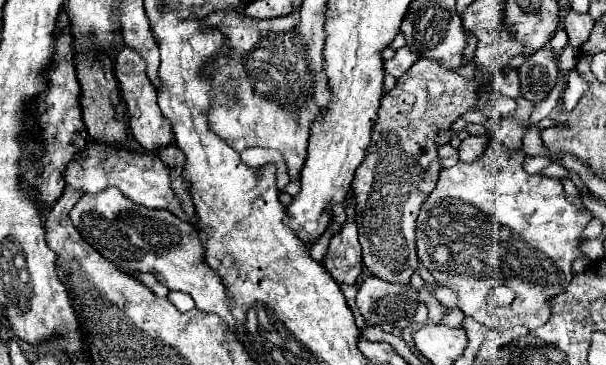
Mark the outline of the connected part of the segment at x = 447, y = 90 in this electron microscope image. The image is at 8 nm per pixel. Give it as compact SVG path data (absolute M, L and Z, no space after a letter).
M419 58L405 72L405 76L397 80L395 88L383 96L379 108L379 120L373 126L371 144L367 148L367 158L357 168L353 180L353 190L357 192L357 226L359 226L359 242L363 248L363 264L373 276L393 284L409 284L411 274L419 268L419 258L415 250L415 220L421 204L433 192L441 170L435 136L439 130L449 128L465 112L475 110L479 90L481 84L475 78L467 82L457 72L447 72L433 60Z

